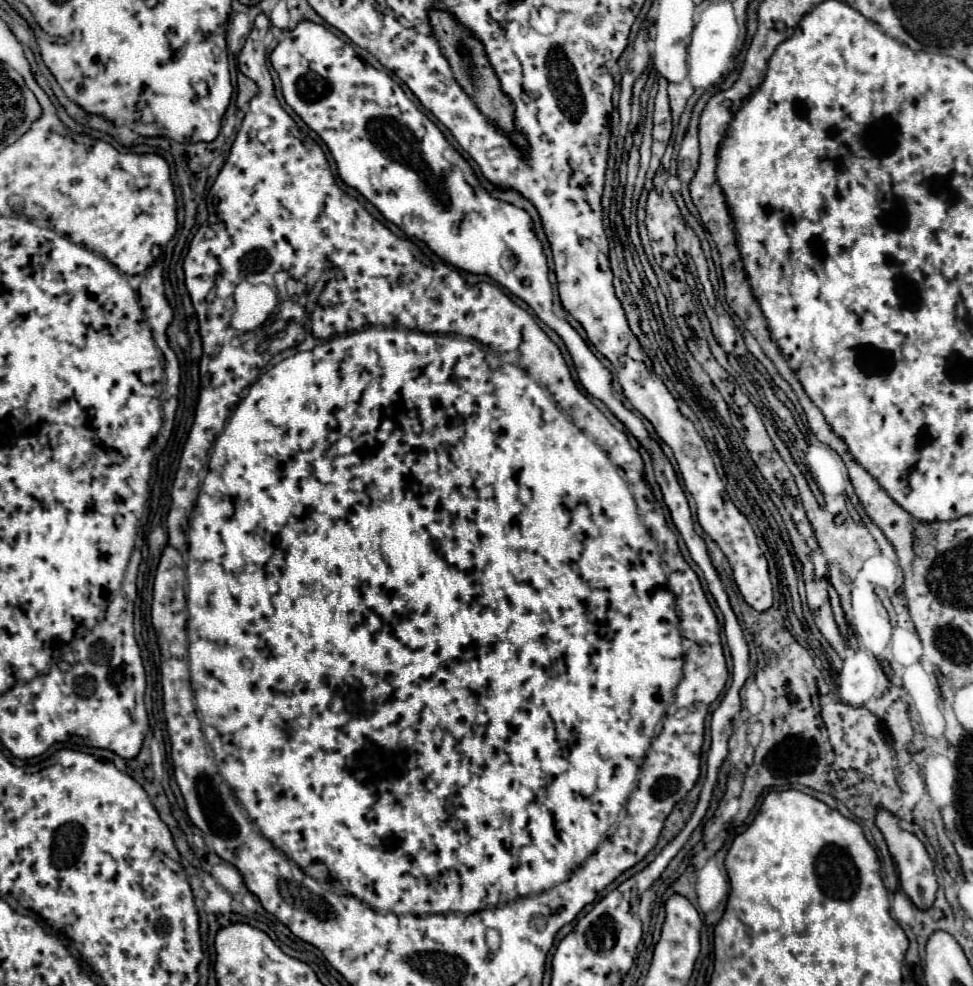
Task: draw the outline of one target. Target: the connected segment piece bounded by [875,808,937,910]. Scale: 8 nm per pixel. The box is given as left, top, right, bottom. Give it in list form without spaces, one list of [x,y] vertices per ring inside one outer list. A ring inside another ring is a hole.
[[[877,808],[877,814],[875,814],[875,824],[877,828],[881,830],[885,842],[887,842],[887,848],[889,848],[889,854],[897,866],[897,872],[899,872],[899,882],[901,882],[901,888],[903,892],[913,900],[913,904],[921,910],[927,910],[933,906],[933,900],[935,900],[935,892],[937,892],[937,880],[935,880],[935,874],[933,874],[933,862],[923,846],[923,842],[913,834],[913,832],[907,832],[899,826],[899,818],[895,814],[891,814],[889,810],[885,808]]]

